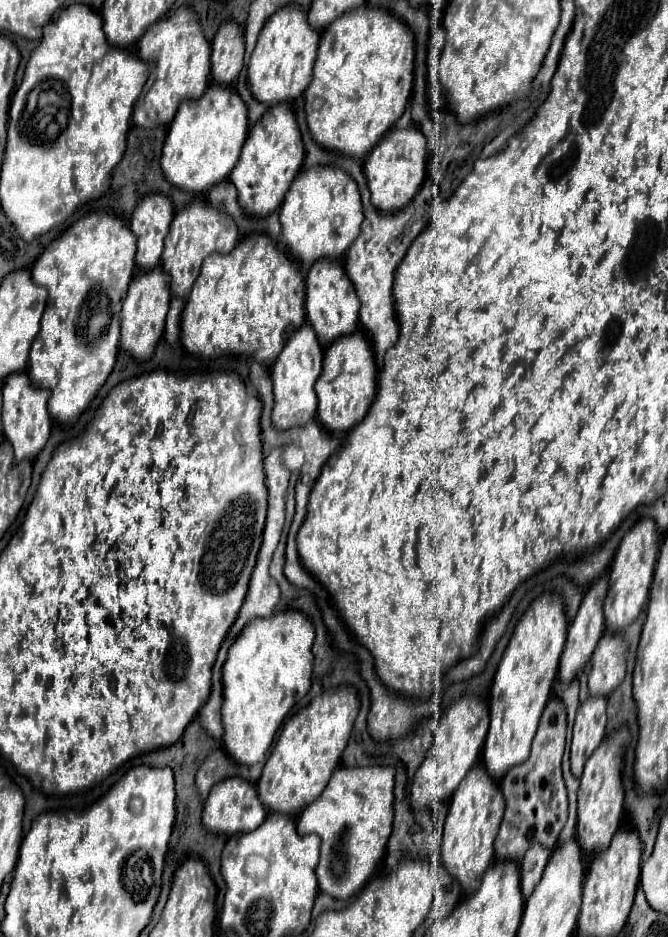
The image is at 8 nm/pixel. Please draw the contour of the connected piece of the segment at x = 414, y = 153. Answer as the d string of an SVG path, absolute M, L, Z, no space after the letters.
M417 128L389 130L363 162L363 172L371 190L371 202L381 212L397 212L405 208L421 188L421 176L427 164L427 140Z

